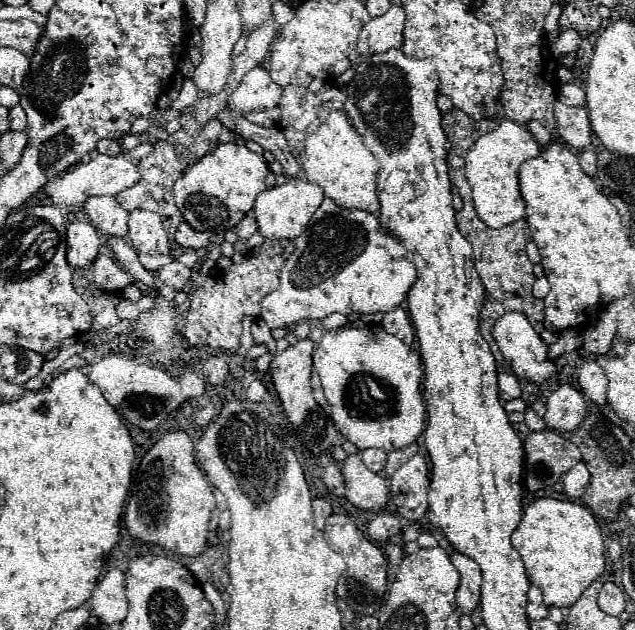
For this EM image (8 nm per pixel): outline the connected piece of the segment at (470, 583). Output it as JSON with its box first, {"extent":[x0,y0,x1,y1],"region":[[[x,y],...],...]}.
{"extent":[450,552,482,612],"region":[[[454,552],[450,560],[460,572],[460,582],[456,588],[456,602],[462,612],[472,612],[476,604],[480,602],[480,584],[482,584],[480,566],[462,552]]]}

